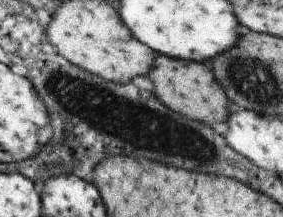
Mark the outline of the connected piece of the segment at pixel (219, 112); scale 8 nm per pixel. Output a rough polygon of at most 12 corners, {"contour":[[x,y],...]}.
{"contour":[[156,55],[154,96],[208,126],[226,120],[206,63]]}

